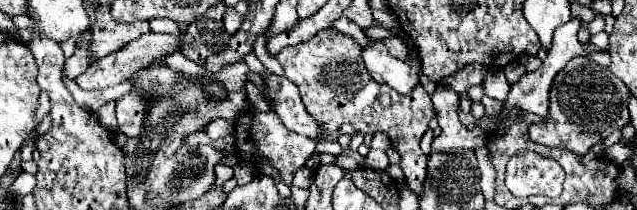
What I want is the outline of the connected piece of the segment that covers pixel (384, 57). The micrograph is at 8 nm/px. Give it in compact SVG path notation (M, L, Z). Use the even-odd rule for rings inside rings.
M374 40L372 46L364 48L362 58L366 62L370 76L378 84L392 86L398 94L410 94L410 90L420 84L418 58L410 60L392 58L380 40Z

